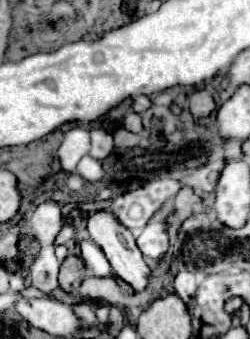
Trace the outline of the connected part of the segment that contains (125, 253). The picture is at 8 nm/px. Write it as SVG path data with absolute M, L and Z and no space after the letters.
M96 212L88 218L90 238L102 248L114 272L136 292L142 292L150 280L150 266L144 262L134 236L110 212Z

